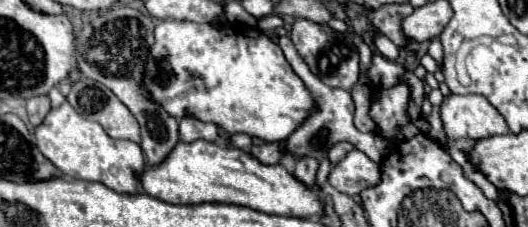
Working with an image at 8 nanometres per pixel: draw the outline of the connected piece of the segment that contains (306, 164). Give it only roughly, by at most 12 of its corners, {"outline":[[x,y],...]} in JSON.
{"outline":[[298,159],[294,177],[306,187],[316,181],[318,161]]}

